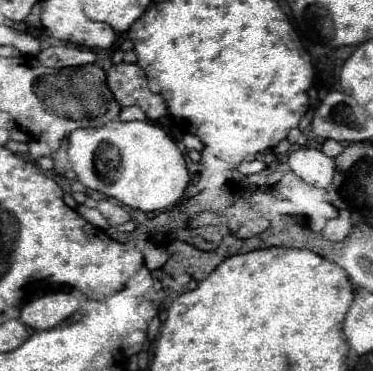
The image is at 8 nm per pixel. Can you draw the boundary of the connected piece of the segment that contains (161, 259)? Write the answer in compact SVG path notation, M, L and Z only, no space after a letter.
M147 245L147 247L143 249L143 253L145 253L145 265L147 265L149 271L161 269L161 267L165 265L167 257L169 257L167 249L163 249L163 247L155 247L155 245Z

